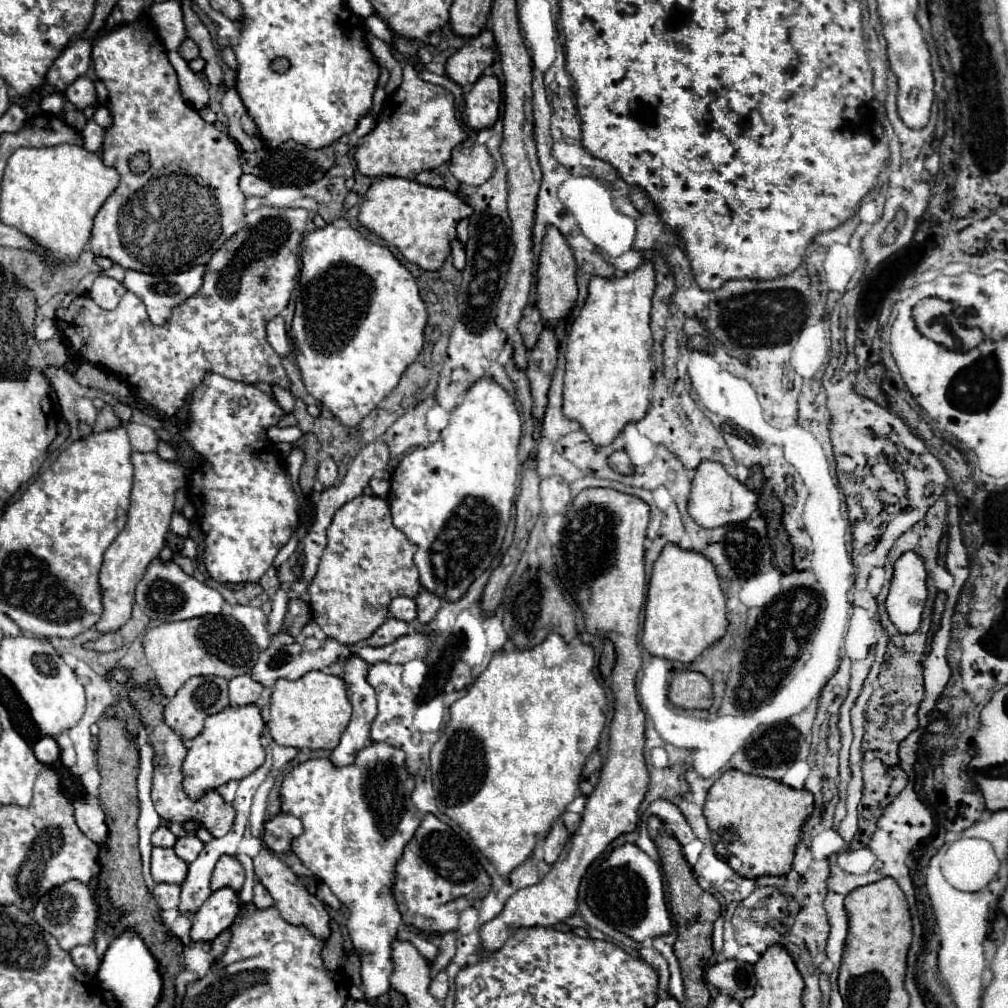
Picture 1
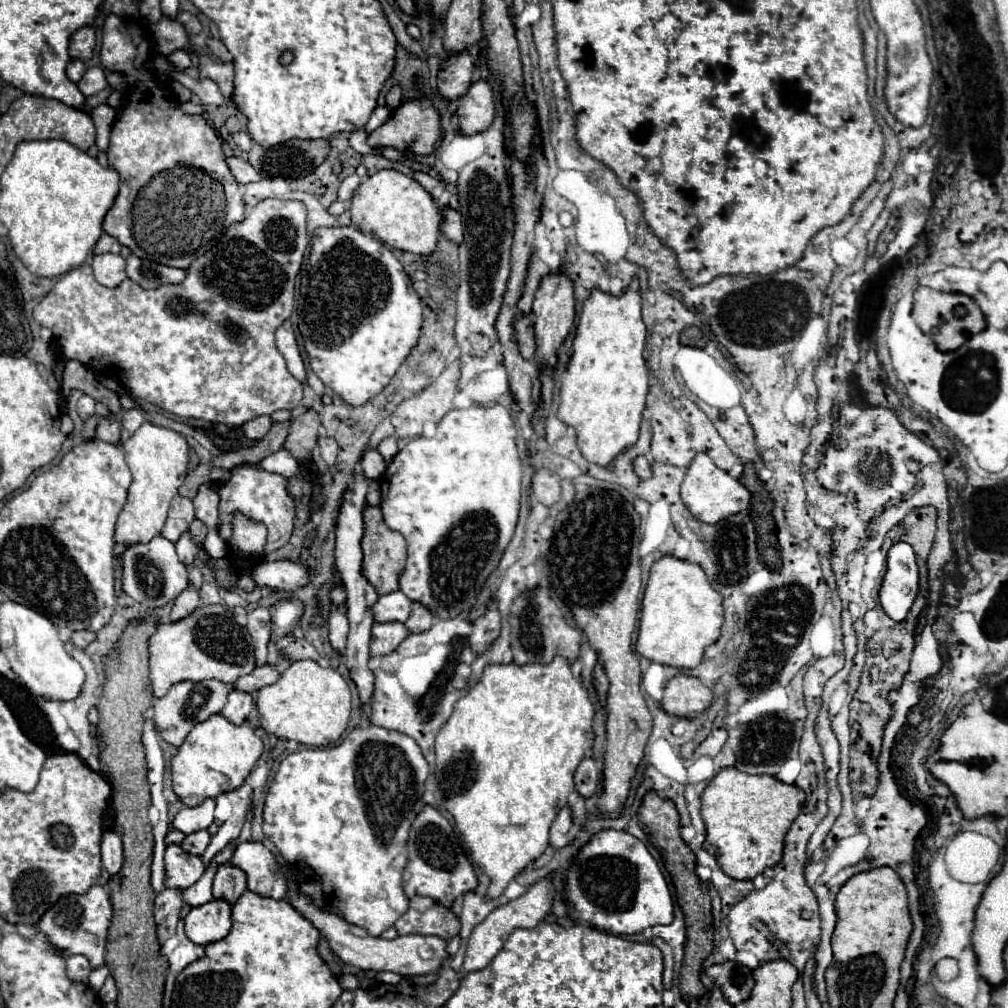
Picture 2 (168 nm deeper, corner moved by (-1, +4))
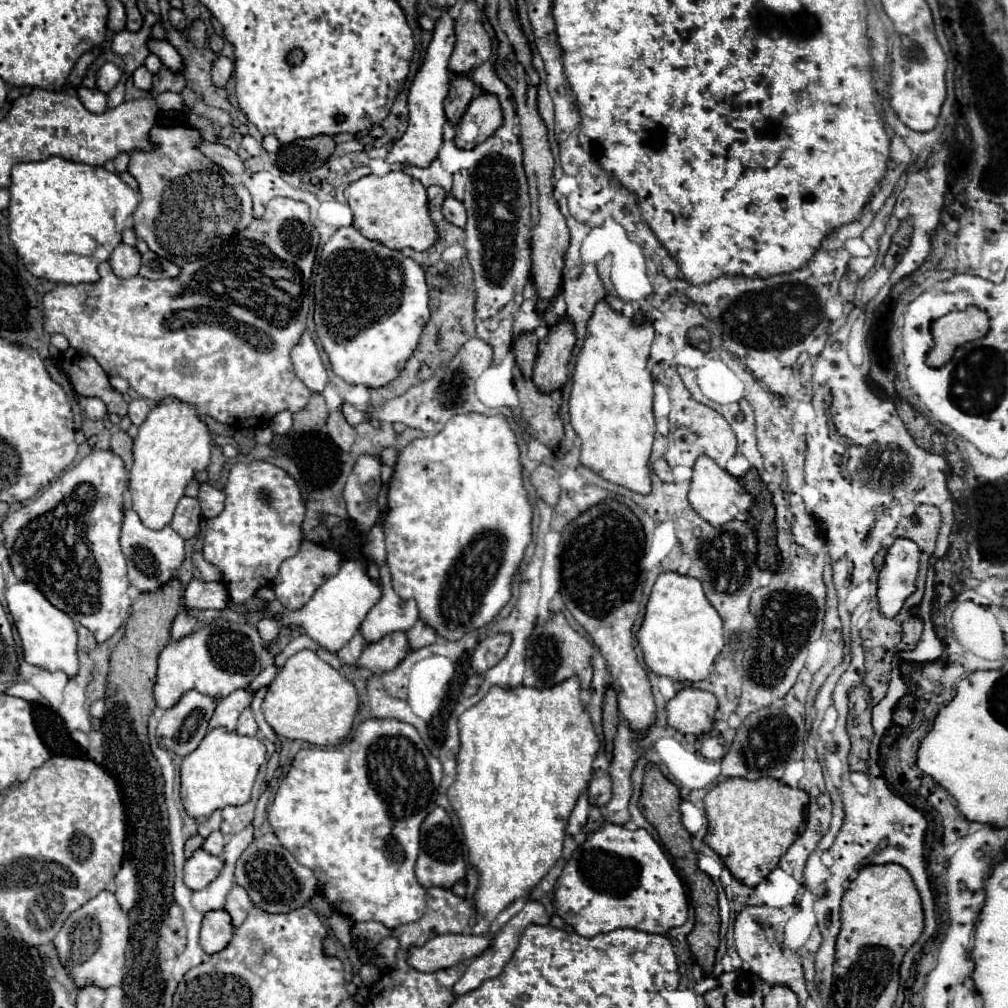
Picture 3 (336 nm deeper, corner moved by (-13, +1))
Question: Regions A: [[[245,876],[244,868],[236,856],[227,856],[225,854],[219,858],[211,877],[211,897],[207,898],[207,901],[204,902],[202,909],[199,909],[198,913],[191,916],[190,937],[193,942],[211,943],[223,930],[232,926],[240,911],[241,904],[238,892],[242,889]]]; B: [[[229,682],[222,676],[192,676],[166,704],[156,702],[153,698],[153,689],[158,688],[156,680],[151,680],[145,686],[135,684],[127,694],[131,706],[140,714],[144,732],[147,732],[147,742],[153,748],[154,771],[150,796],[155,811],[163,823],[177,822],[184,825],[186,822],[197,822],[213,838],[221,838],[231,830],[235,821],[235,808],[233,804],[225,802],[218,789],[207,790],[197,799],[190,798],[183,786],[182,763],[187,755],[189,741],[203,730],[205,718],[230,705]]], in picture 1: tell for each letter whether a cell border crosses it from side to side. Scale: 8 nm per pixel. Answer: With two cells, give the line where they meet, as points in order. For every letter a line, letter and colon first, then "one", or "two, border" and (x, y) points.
A: two, border (212, 891), (229, 886), (237, 893)
B: two, border (166, 704), (163, 710), (164, 721), (187, 743)

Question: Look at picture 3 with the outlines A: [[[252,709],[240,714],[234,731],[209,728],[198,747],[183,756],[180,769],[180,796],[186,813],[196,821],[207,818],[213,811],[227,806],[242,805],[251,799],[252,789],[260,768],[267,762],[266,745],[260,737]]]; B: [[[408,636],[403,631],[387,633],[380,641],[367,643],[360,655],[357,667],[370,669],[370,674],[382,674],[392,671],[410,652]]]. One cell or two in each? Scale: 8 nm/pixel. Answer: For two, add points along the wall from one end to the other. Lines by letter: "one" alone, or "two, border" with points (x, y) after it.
A: two, border (235, 729), (239, 734), (259, 735)
B: one

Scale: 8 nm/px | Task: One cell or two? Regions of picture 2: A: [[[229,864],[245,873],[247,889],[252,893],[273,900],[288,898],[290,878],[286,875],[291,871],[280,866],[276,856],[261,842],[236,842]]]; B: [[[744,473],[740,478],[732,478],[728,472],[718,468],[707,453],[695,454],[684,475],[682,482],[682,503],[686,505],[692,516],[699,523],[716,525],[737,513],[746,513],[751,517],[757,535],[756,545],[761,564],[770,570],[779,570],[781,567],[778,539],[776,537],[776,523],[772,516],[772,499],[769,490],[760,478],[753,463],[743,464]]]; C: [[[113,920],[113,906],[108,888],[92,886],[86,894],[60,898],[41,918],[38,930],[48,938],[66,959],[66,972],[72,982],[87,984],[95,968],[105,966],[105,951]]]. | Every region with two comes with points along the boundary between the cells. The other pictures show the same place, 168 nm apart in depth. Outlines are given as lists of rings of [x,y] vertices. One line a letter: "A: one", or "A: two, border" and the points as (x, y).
A: one
B: two, border (737, 479), (750, 494), (747, 512)
C: two, border (66, 959), (74, 954), (81, 954), (88, 960), (89, 966), (92, 969)

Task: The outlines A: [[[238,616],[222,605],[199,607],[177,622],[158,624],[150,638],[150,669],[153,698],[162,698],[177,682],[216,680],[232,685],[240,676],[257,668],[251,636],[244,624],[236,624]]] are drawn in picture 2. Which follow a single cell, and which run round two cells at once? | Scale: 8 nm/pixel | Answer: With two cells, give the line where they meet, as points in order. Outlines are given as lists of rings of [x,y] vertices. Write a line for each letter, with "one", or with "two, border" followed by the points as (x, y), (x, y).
A: one

